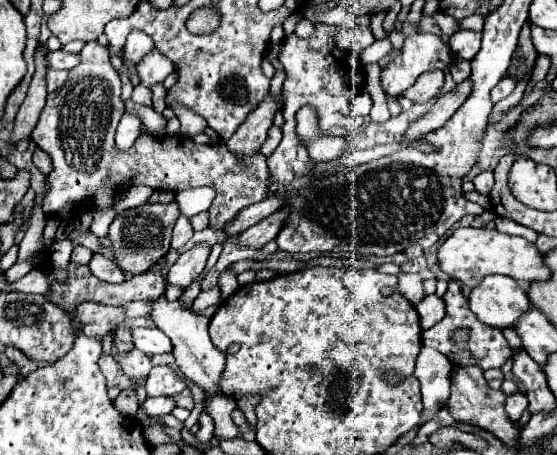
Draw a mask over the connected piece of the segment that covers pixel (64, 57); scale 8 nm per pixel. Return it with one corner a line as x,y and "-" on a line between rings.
38,45
44,53
44,59
48,63
48,67
52,69
70,69
78,63
78,55
72,53
64,53
64,51
48,51
44,45

